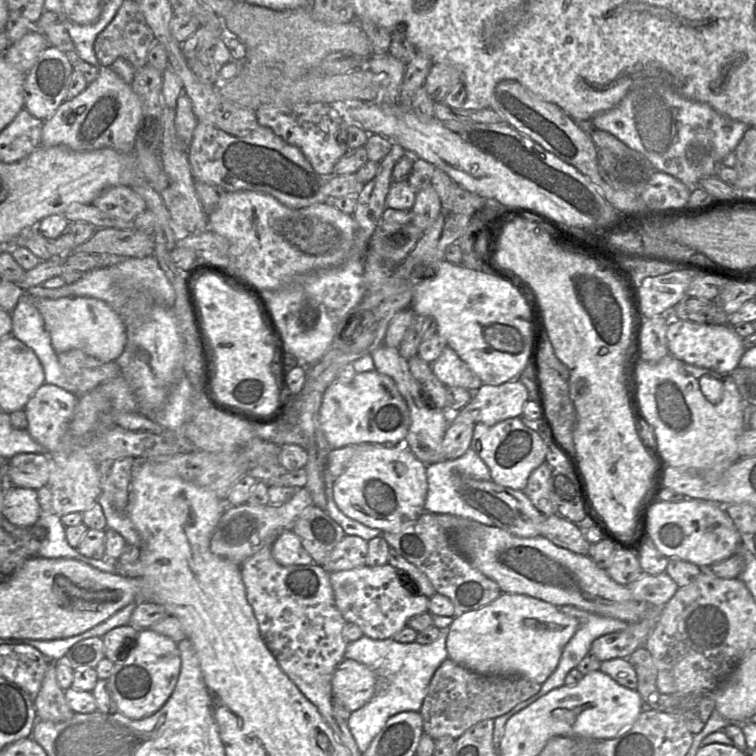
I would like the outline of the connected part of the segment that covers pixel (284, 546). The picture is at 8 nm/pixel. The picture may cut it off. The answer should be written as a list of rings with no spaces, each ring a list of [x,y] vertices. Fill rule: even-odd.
[[[290,529],[277,536],[271,546],[271,554],[275,561],[282,566],[313,563],[311,556],[303,548],[299,537]]]

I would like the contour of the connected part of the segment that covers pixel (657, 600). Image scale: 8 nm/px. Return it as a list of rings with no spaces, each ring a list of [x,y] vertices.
[[[666,572],[657,575],[644,573],[626,587],[637,600],[652,606],[664,606],[679,589]]]

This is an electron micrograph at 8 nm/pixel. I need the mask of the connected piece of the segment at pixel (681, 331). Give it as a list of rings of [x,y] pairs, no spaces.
[[[673,319],[666,333],[668,353],[678,360],[692,366],[706,368],[718,374],[730,374],[738,367],[746,351],[743,339],[730,325],[697,324],[690,321]]]

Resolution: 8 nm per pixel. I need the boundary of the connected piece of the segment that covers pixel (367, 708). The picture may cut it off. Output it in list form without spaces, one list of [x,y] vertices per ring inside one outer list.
[[[449,627],[441,629],[439,637],[428,645],[415,641],[399,643],[392,638],[374,640],[366,636],[347,644],[344,658],[366,665],[376,677],[374,696],[363,707],[351,712],[348,719],[348,728],[361,753],[369,748],[390,717],[404,711],[420,712],[434,673],[448,658],[448,632]]]

